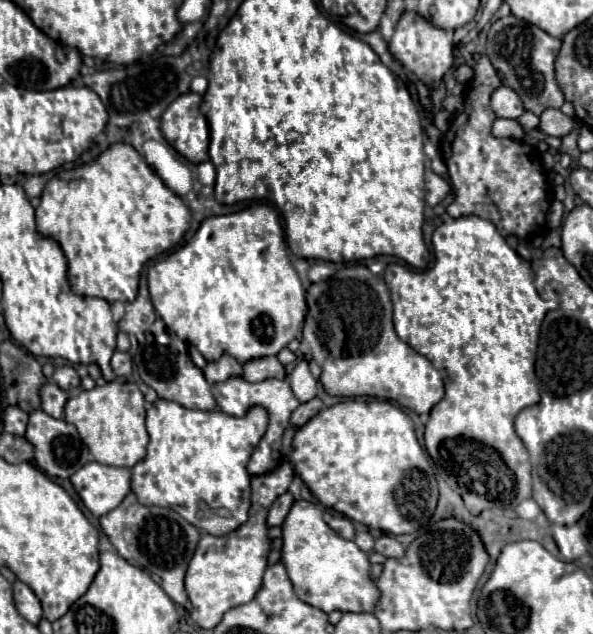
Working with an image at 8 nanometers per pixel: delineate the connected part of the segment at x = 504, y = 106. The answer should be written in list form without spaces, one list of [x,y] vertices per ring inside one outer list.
[[[499,86],[491,94],[491,108],[497,118],[513,118],[513,120],[525,112],[521,98],[509,86]]]

